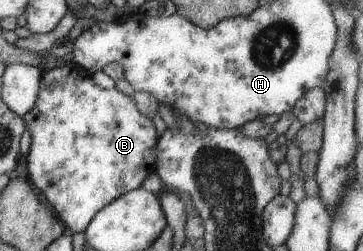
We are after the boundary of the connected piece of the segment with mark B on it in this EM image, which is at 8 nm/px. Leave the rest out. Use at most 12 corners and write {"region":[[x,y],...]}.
{"region":[[72,61],[22,115],[27,180],[69,233],[154,172],[131,97]]}

